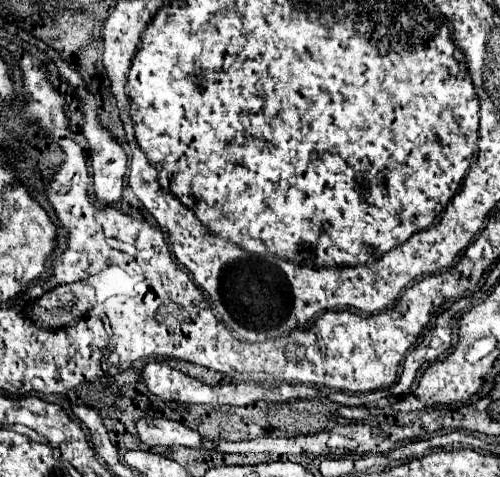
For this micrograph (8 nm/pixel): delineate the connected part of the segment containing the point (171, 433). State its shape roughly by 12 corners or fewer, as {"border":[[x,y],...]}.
{"border":[[141,418],[137,436],[147,446],[207,450],[195,430],[167,418]]}

